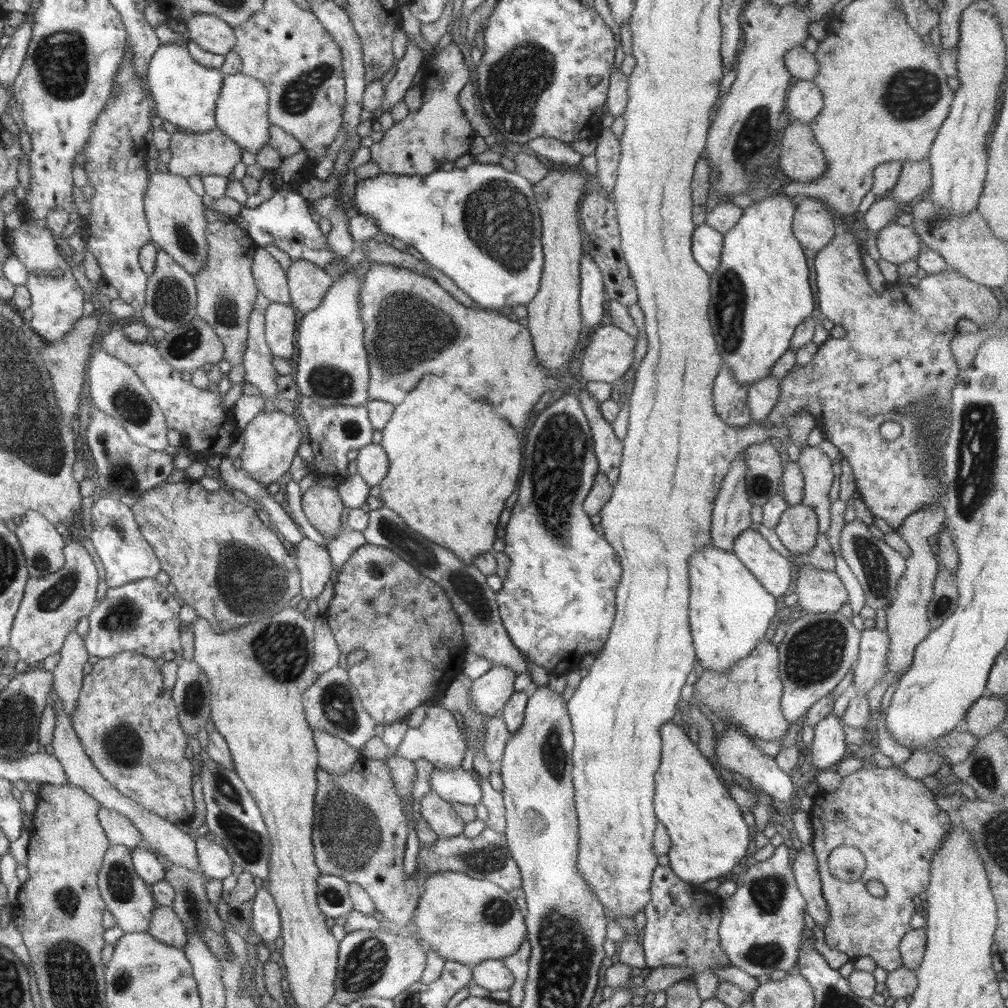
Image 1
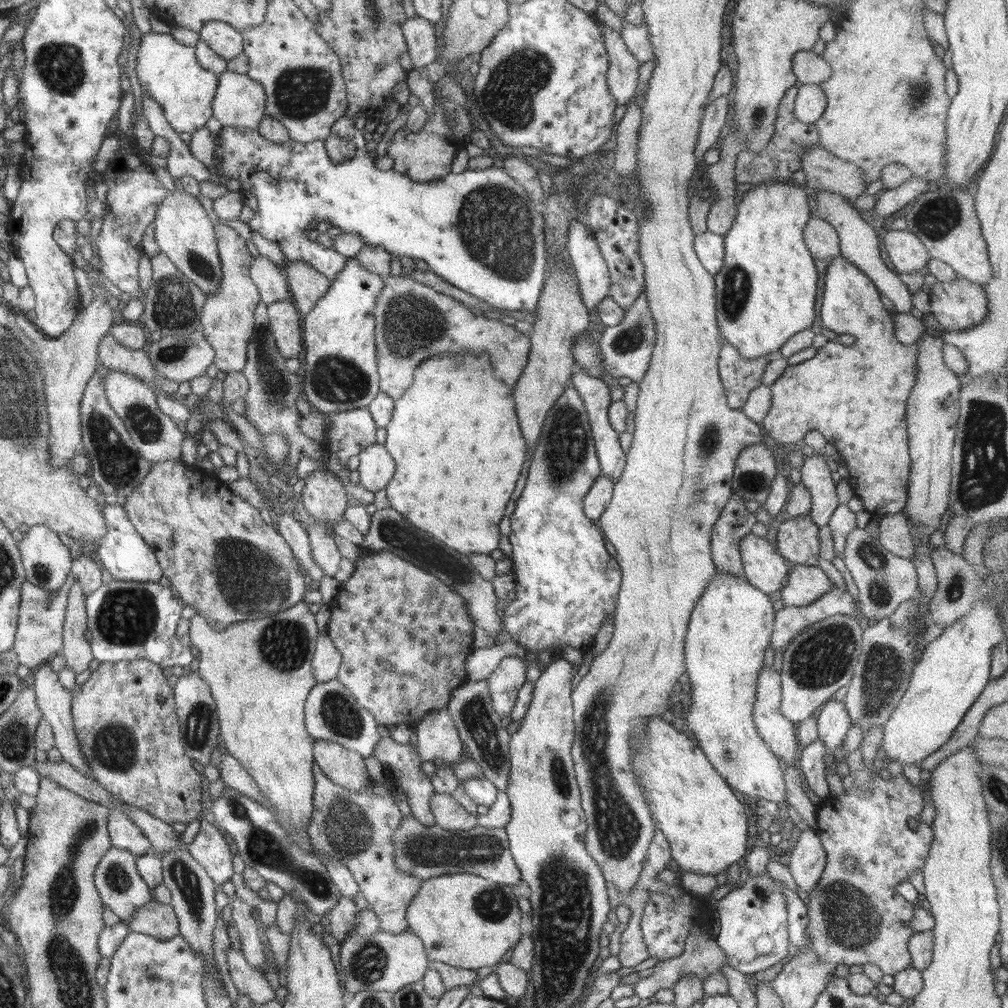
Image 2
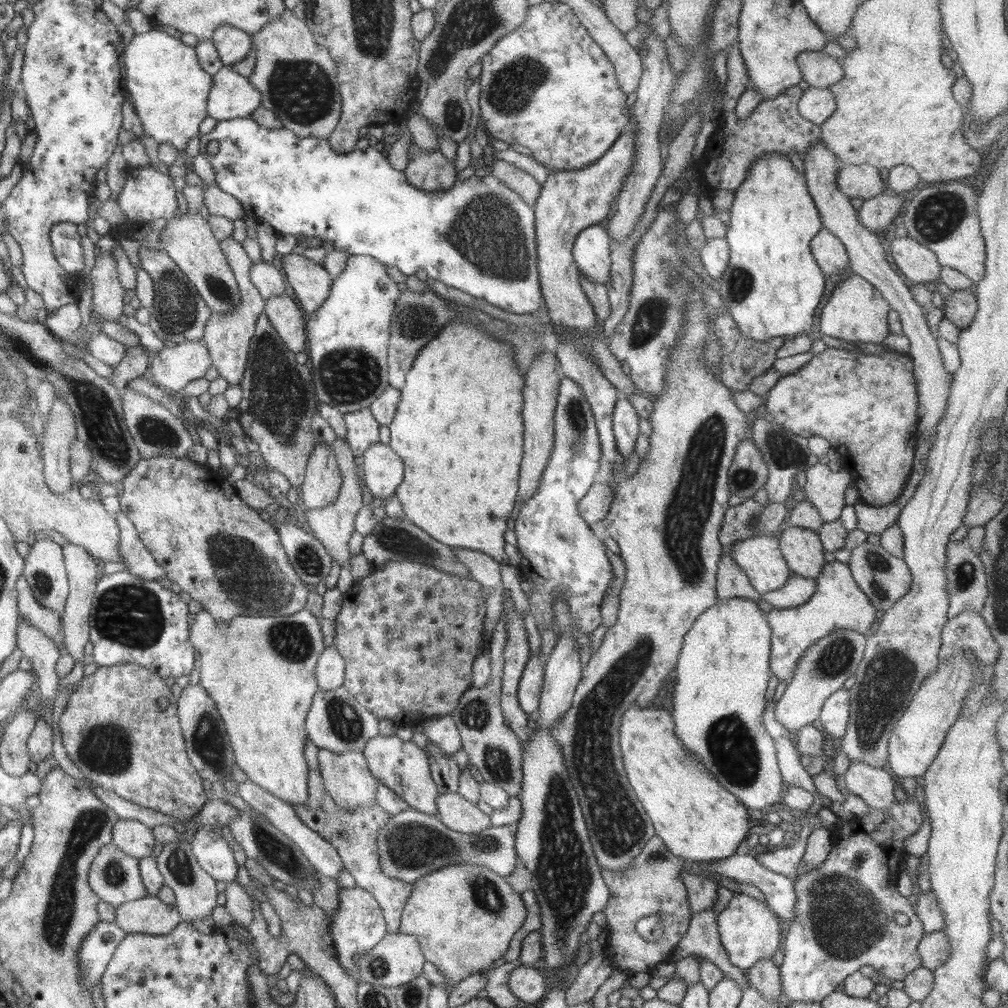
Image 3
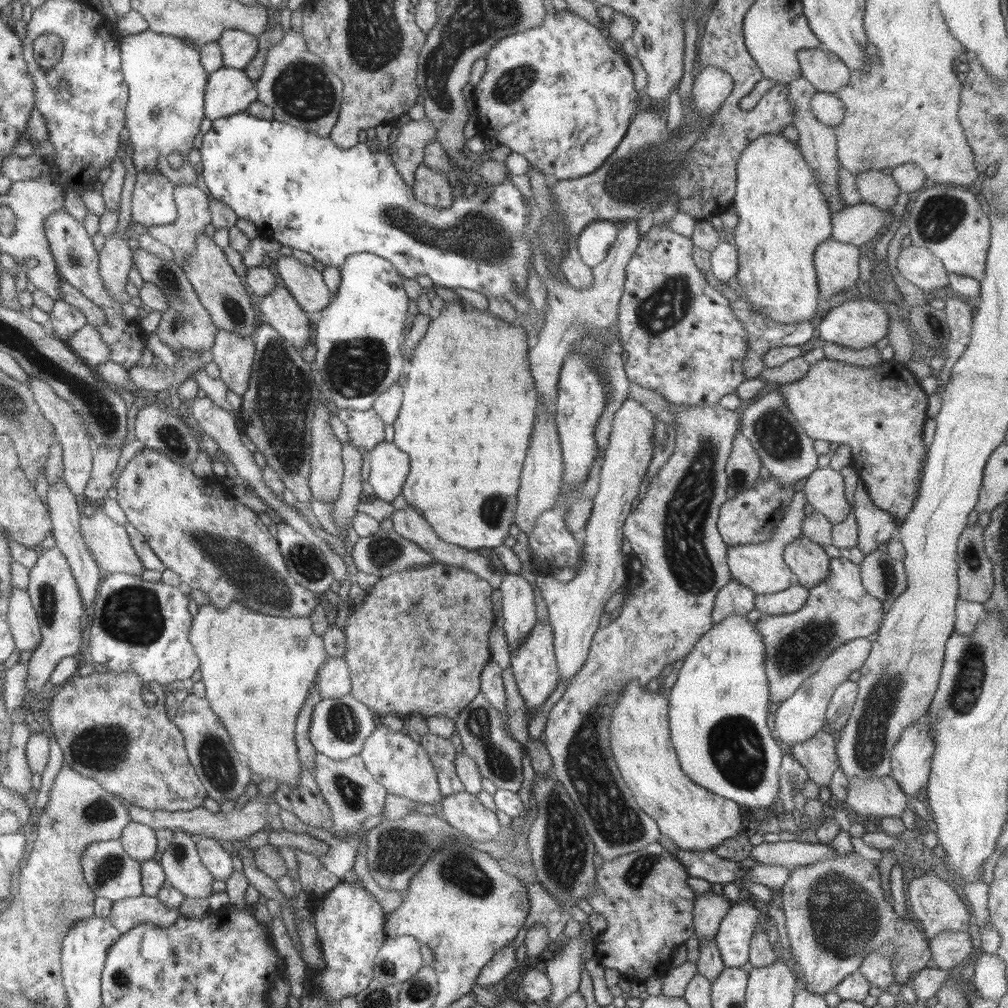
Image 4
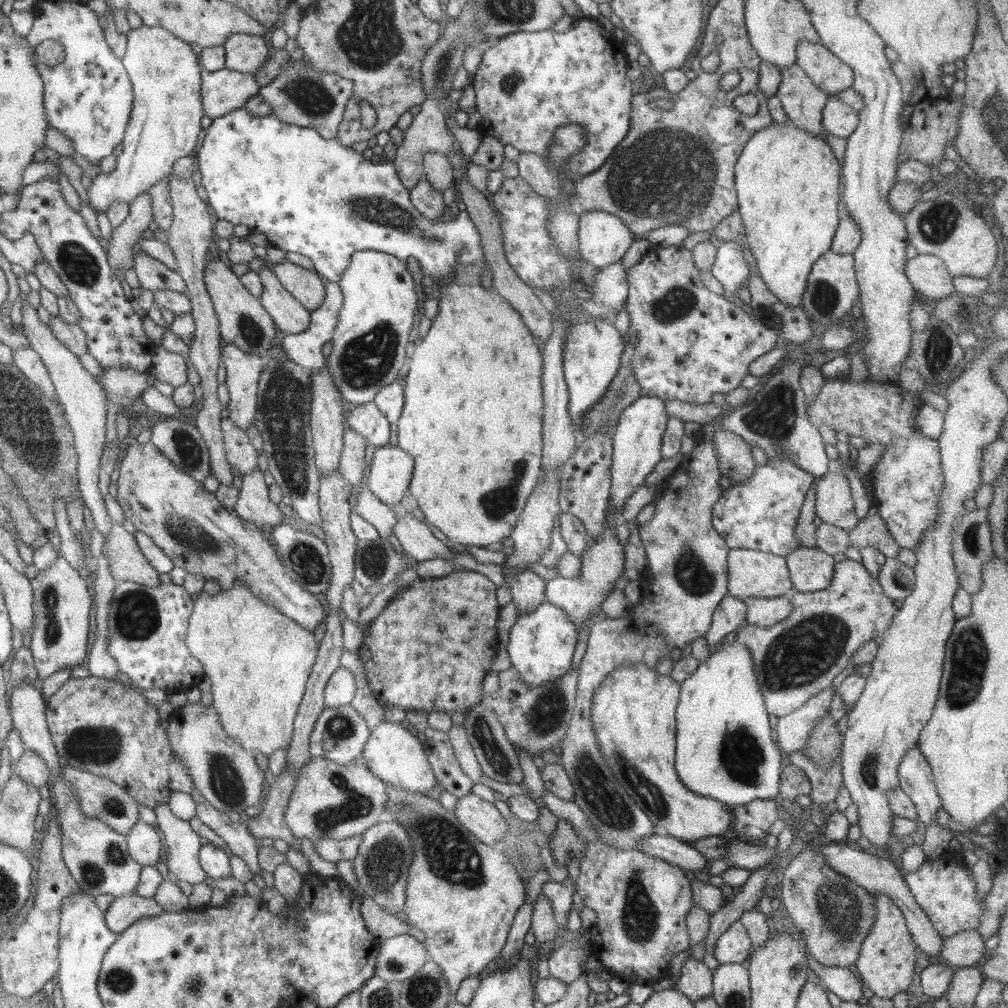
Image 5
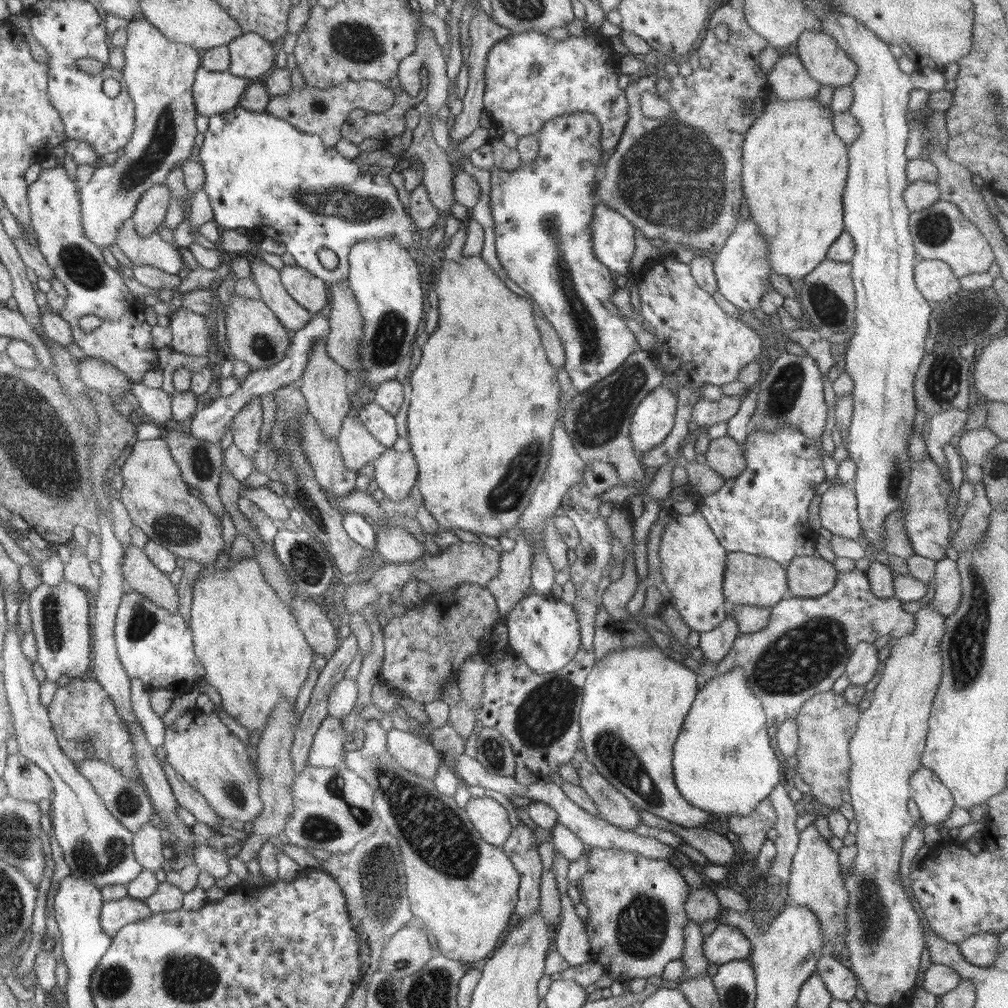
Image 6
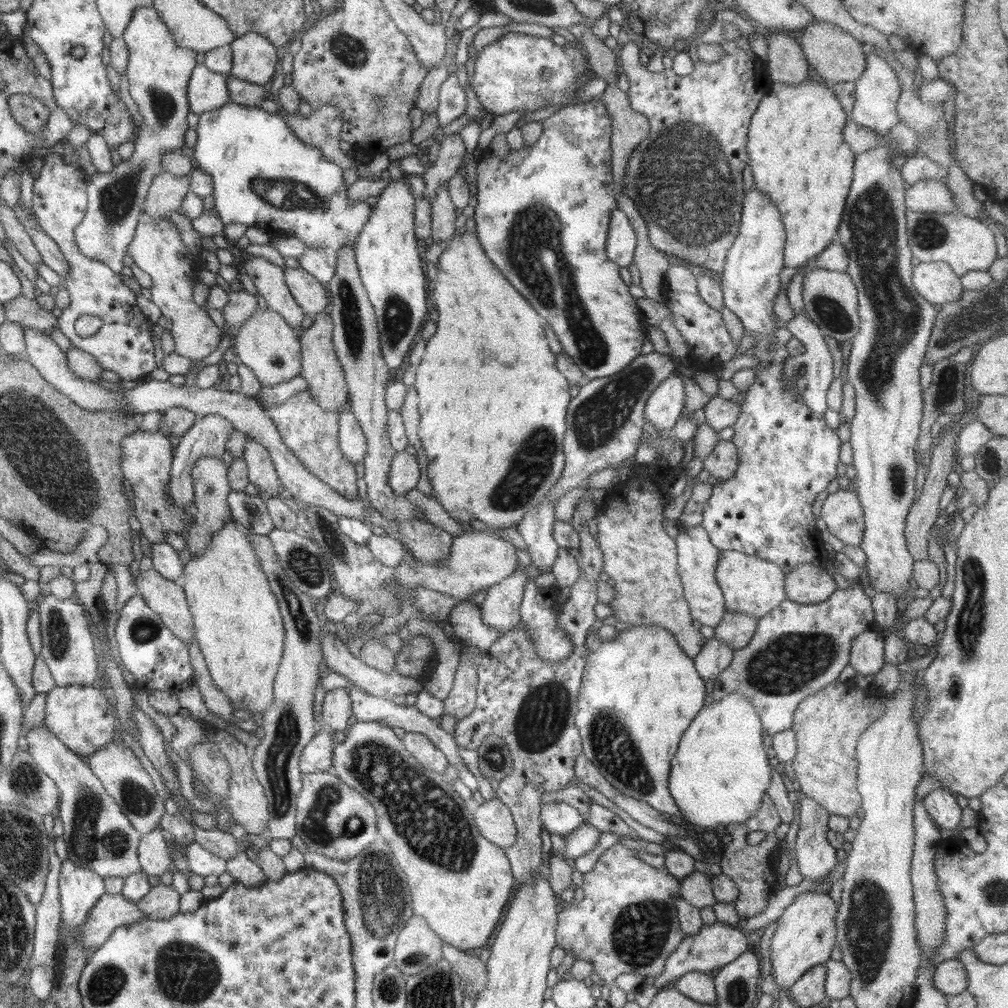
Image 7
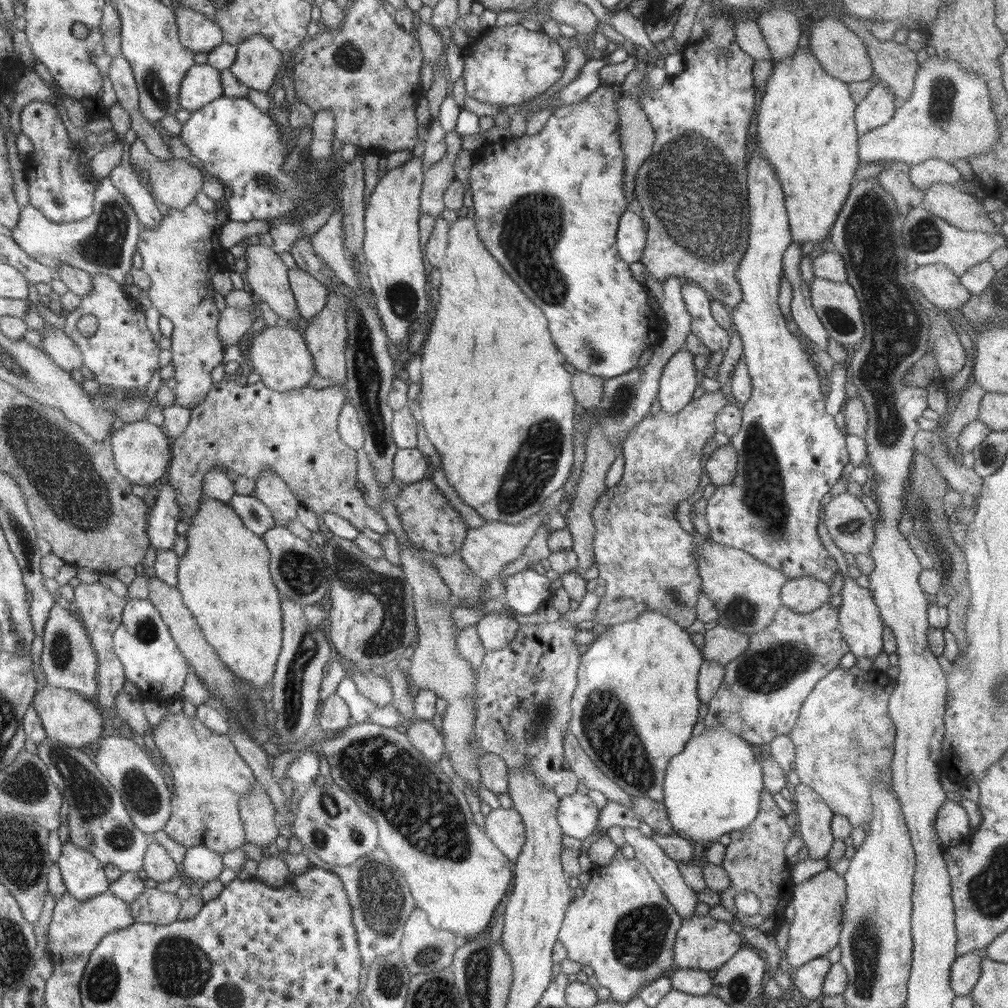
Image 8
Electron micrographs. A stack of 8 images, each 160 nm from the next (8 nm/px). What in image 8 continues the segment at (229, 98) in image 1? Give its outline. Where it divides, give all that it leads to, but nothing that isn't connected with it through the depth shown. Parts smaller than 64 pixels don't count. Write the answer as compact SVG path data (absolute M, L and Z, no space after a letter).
M194 63L184 75L179 90L179 105L197 111L223 95L220 71L208 63Z

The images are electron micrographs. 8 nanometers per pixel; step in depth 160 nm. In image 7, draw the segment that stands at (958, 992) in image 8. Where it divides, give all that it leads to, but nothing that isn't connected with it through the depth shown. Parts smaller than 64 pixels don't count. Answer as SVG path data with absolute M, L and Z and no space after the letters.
M958 959L944 960L938 963L934 971L934 986L946 996L964 992L967 987L967 972Z

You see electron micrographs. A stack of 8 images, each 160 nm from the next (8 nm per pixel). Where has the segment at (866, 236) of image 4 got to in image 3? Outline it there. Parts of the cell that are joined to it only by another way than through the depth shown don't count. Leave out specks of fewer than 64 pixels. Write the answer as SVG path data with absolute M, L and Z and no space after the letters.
M885 191L880 195L866 200L860 210L858 219L872 233L884 231L900 213L904 203L903 193Z

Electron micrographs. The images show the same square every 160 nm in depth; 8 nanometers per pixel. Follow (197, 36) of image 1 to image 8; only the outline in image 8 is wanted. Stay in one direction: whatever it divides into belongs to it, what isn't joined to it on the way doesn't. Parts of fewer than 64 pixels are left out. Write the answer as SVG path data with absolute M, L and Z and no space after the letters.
M254 35L237 44L235 61L229 69L243 85L267 93L282 66L283 56L270 39Z

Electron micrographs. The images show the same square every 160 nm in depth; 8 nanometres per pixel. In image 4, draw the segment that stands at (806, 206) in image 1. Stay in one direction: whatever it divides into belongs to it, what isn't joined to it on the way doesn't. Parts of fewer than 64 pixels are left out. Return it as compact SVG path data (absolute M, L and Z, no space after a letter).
M832 239L824 240L814 251L813 263L817 272L820 300L828 302L832 296L848 290L858 280L858 247Z

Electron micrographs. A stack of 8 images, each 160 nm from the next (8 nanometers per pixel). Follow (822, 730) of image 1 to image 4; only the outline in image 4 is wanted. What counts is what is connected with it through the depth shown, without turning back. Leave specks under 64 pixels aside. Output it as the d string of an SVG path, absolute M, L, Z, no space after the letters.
M846 680L836 688L826 710L826 725L833 733L838 733L846 725L858 695L858 686L852 680Z

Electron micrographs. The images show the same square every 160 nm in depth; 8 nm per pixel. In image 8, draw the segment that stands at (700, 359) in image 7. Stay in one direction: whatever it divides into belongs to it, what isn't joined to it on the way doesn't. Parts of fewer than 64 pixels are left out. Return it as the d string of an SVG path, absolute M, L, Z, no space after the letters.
M680 277L682 296L690 314L691 332L710 351L725 351L729 347L730 332L724 330L712 317L707 292L692 280Z

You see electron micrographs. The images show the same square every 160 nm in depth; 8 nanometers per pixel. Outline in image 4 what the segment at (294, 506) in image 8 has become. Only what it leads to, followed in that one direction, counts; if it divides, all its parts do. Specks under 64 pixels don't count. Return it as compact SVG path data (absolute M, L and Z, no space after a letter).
M217 330L212 351L213 361L220 368L220 379L229 391L243 395L248 390L253 367L254 333L240 336L234 332Z

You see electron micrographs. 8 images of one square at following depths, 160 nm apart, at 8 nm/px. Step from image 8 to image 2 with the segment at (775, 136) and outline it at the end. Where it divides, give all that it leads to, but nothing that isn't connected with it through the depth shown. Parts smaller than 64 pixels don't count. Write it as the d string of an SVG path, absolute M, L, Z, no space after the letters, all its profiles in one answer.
M768 182L761 183L758 188L749 190L748 192L739 195L738 214L728 230L728 233L724 236L724 264L722 270L714 275L715 280L715 297L716 297L716 322L718 322L720 337L724 337L732 346L740 353L744 358L753 359L757 356L765 354L776 354L779 352L780 347L794 334L802 332L807 328L811 328L816 314L816 290L818 286L816 282L818 280L818 272L814 265L814 258L810 255L804 240L802 240L802 231L804 227L810 221L810 208L808 207L808 198L802 188L795 182Z

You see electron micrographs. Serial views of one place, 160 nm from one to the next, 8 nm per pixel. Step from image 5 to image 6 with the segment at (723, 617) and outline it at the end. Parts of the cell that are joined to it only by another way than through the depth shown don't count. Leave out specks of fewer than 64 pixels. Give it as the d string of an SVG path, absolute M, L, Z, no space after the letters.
M731 614L716 628L700 633L699 647L704 653L704 659L710 661L710 669L723 661L739 633L736 619Z

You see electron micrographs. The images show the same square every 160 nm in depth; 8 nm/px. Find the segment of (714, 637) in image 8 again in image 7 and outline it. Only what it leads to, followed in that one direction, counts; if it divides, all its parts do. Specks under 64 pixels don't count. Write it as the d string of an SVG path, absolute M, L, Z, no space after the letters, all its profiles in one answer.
M727 612L714 628L716 638L724 640L732 650L740 650L749 643L757 629L759 619L739 612Z

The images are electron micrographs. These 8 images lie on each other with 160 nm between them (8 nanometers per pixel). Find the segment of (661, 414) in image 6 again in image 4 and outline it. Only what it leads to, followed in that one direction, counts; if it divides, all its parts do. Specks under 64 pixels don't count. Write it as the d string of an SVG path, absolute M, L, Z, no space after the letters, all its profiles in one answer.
M627 398L622 407L616 411L612 419L611 433L606 450L602 453L599 490L593 499L592 512L587 520L586 538L581 550L581 565L575 571L575 577L570 582L560 582L551 574L538 573L534 586L540 588L541 597L547 604L549 623L554 637L554 658L558 666L558 684L574 680L582 670L590 651L590 645L598 629L603 608L611 596L628 582L628 560L622 555L623 526L632 510L632 502L638 498L638 488L652 460L654 423L653 412L644 408L637 400Z

